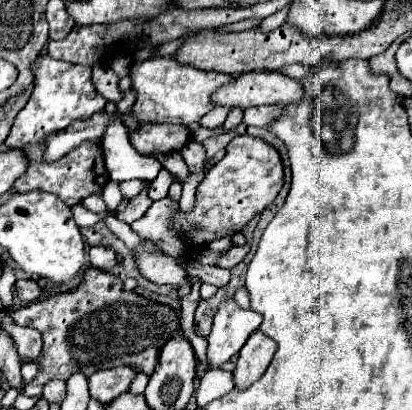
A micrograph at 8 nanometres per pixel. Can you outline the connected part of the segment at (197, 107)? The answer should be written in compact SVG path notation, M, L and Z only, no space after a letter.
M155 58L137 62L129 68L133 88L137 90L137 100L131 110L131 118L135 118L139 124L151 122L151 124L195 124L199 122L209 110L215 108L211 96L217 88L231 82L233 76L221 74L221 72L207 72L197 70L193 66L183 66L175 58Z

